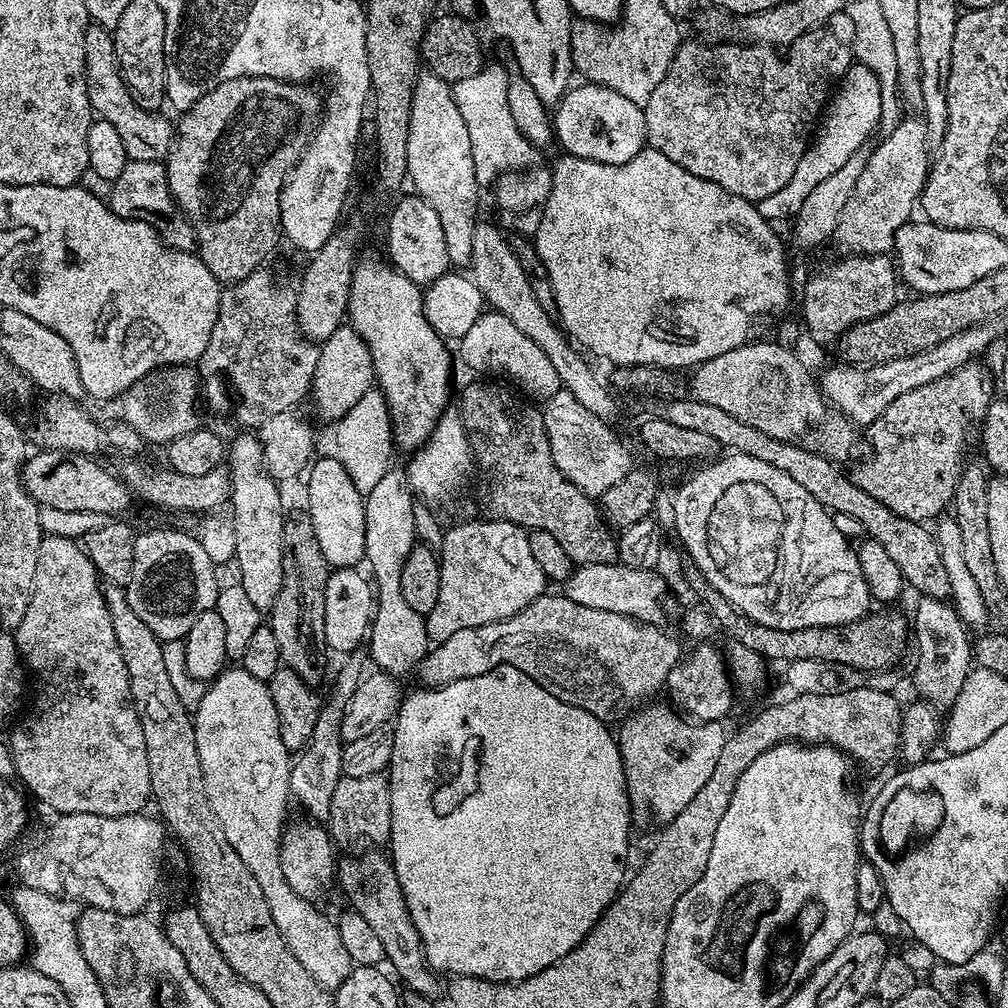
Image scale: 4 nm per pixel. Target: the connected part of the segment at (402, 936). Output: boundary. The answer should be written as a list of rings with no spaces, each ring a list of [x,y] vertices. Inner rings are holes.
[[[360,852],[357,856],[341,855],[336,865],[334,880],[338,888],[344,891],[350,908],[360,914],[375,931],[375,936],[379,937],[385,951],[384,959],[388,964],[392,963],[391,971],[398,980],[400,975],[399,983],[408,984],[409,993],[423,996],[433,1002],[439,1001],[439,996],[442,996],[442,984],[436,981],[437,973],[424,959],[424,943],[420,941],[418,930],[412,925],[391,859],[380,852]]]

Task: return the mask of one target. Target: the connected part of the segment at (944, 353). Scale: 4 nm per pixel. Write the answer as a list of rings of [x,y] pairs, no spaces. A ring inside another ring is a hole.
[[[990,319],[984,324],[970,326],[970,330],[962,330],[962,334],[954,334],[954,338],[946,338],[946,342],[925,352],[916,352],[913,356],[894,358],[881,364],[837,363],[837,368],[828,368],[818,376],[818,387],[829,405],[842,406],[844,416],[853,425],[871,426],[878,414],[882,414],[882,410],[894,402],[894,398],[910,394],[910,390],[918,390],[918,386],[926,386],[926,382],[946,378],[962,365],[983,357],[991,343],[1001,335],[996,323],[995,319]]]

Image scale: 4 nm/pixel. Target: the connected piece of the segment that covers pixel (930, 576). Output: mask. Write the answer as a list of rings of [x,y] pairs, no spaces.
[[[644,398],[639,403],[645,417],[674,422],[674,426],[686,426],[686,430],[698,430],[717,440],[721,449],[729,453],[741,452],[750,458],[770,462],[770,466],[774,466],[774,470],[782,470],[782,474],[790,474],[790,478],[794,478],[798,486],[810,490],[810,494],[814,494],[816,501],[829,513],[841,512],[858,518],[863,531],[876,540],[878,546],[884,547],[886,554],[890,554],[892,561],[898,565],[898,570],[902,570],[905,585],[909,589],[913,588],[916,594],[935,600],[948,600],[951,597],[950,577],[946,574],[946,565],[942,562],[933,529],[910,518],[902,518],[902,514],[894,514],[894,510],[882,506],[878,498],[870,498],[866,490],[852,481],[851,475],[844,473],[843,476],[836,469],[839,467],[819,452],[810,452],[796,442],[770,438],[770,434],[762,434],[762,430],[754,430],[754,426],[746,426],[738,422],[738,418],[706,402],[691,398]]]

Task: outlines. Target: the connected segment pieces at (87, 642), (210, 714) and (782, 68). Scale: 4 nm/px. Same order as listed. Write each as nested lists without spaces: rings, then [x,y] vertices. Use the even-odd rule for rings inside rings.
[[[45,535],[44,539],[40,541],[38,546],[38,566],[34,570],[34,586],[32,587],[32,593],[30,594],[30,606],[26,606],[26,614],[22,618],[22,622],[18,622],[18,626],[14,630],[14,639],[16,642],[17,653],[22,657],[23,663],[26,665],[27,671],[33,672],[36,675],[36,688],[40,693],[32,700],[32,709],[21,718],[16,724],[16,729],[12,732],[12,737],[6,740],[8,750],[12,754],[12,770],[15,779],[19,781],[21,785],[29,793],[33,792],[42,803],[48,808],[53,808],[53,813],[63,814],[69,816],[70,814],[98,814],[99,816],[129,816],[135,812],[144,812],[149,807],[150,801],[152,800],[152,787],[150,786],[150,762],[146,762],[146,738],[142,738],[142,722],[138,718],[136,713],[136,707],[132,701],[132,695],[130,694],[130,674],[126,674],[126,662],[122,662],[122,650],[118,646],[118,638],[114,636],[114,622],[110,618],[110,610],[106,606],[104,601],[104,589],[102,587],[102,581],[100,576],[96,573],[96,567],[94,562],[90,562],[88,553],[84,551],[83,547],[75,539],[70,537],[56,537]]]
[[[243,666],[225,667],[220,675],[205,687],[202,702],[194,709],[194,738],[198,758],[202,766],[202,778],[206,786],[206,794],[210,798],[210,810],[214,810],[214,818],[222,826],[222,834],[226,834],[226,842],[238,850],[238,858],[246,862],[250,874],[262,886],[262,894],[270,906],[270,914],[274,917],[274,926],[278,926],[278,934],[290,946],[290,954],[306,966],[306,971],[314,982],[323,988],[335,990],[344,979],[351,974],[354,967],[349,954],[342,946],[339,938],[337,921],[331,916],[323,916],[317,905],[306,898],[298,898],[290,884],[282,874],[280,861],[280,837],[285,827],[284,811],[290,805],[290,753],[282,742],[278,710],[274,710],[274,698],[270,698],[267,683],[254,674],[247,672]]]
[[[847,11],[834,14],[825,24],[814,29],[812,32],[802,34],[794,43],[787,45],[784,57],[780,57],[775,47],[767,44],[749,44],[747,42],[701,42],[699,39],[681,43],[680,48],[674,54],[670,62],[670,70],[666,70],[666,78],[658,82],[654,94],[643,104],[644,117],[646,118],[646,134],[648,144],[657,148],[670,162],[678,162],[690,174],[698,178],[706,178],[706,182],[714,182],[722,186],[730,194],[738,194],[738,198],[757,202],[764,198],[769,198],[772,194],[782,189],[782,186],[790,182],[790,178],[797,169],[798,162],[801,161],[802,154],[808,148],[810,137],[821,119],[826,108],[826,101],[833,91],[834,85],[840,80],[845,71],[854,63],[854,22],[848,17]]]

